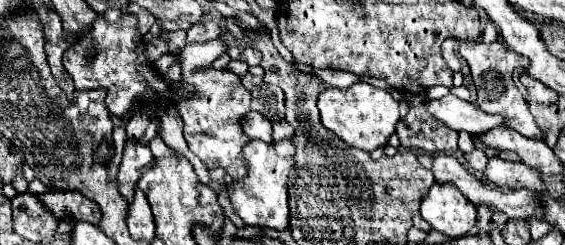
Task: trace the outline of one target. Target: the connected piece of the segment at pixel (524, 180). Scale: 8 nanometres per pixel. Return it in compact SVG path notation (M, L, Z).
M491 157L483 175L495 187L507 187L507 189L525 187L525 189L545 191L541 171L529 169L529 165L523 165L523 161L507 161L501 157Z

